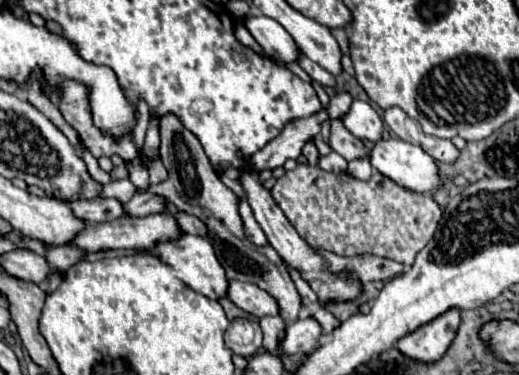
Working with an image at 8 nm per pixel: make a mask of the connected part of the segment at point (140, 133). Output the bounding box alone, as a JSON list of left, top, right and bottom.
[133,100,150,151]

